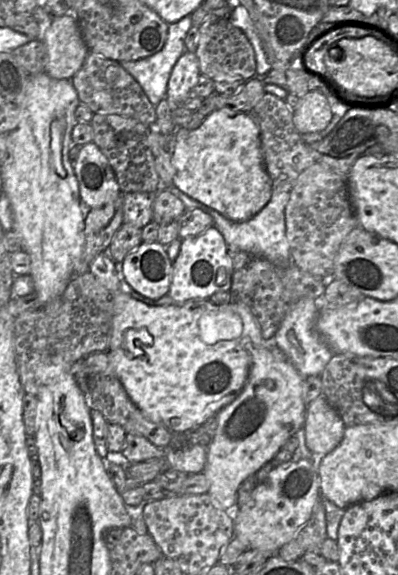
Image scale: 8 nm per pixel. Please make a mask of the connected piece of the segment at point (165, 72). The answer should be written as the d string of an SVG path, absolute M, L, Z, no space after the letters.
M191 16L170 23L167 39L160 51L143 59L119 62L139 83L154 106L166 97L171 71L186 51L184 41L191 26Z

